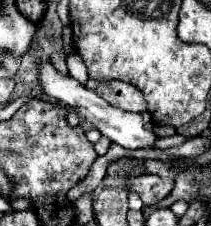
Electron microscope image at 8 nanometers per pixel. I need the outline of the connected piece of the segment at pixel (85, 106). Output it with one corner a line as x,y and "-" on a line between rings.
43,59
39,65
37,65
37,73
39,73
39,85
41,85
41,91
45,95
51,95
55,99
59,99
61,103
73,107
83,119
87,119
95,129
99,129
105,137
109,137
113,143
125,147
125,149
155,149
153,143
155,143
155,133
153,131
147,131
143,127
143,119
139,113
129,113
129,111
119,111
117,107
111,107
105,99
101,99
99,95
95,95
93,91
89,91
85,85
81,85
77,79
69,77
69,75
63,75
59,73
51,61

